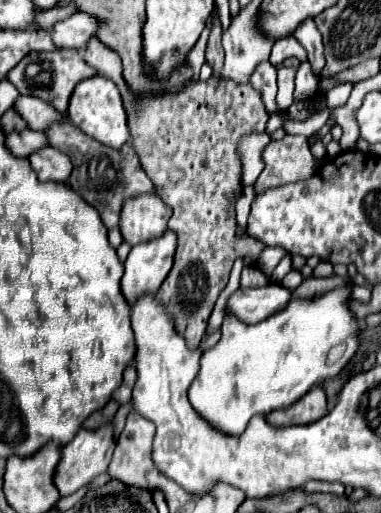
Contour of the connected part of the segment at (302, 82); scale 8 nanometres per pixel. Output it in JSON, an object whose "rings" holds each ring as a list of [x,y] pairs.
{"rings":[[[309,62],[301,64],[299,70],[297,70],[297,78],[295,78],[295,94],[293,98],[295,100],[311,100],[317,92],[317,84],[319,84],[319,78],[313,74]]]}

